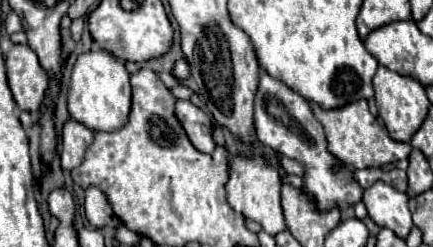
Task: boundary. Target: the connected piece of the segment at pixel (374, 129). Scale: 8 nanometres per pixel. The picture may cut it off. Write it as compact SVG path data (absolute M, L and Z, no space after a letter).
M365 99L343 105L341 109L321 109L319 105L311 103L311 109L315 117L321 121L325 127L325 137L327 137L327 149L345 165L355 167L355 169L365 169L365 167L381 167L389 161L399 161L407 159L411 153L409 143L397 143L395 139L389 137L387 129L381 129L379 121L371 115L369 105Z

